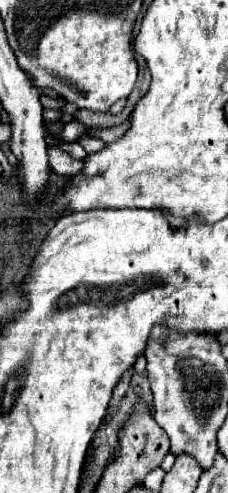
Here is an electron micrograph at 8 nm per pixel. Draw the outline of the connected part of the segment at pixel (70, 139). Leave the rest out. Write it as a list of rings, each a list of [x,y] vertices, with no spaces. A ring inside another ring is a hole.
[[[70,121],[70,123],[64,125],[64,129],[62,129],[60,133],[54,133],[52,137],[54,137],[54,139],[60,139],[60,141],[66,141],[66,143],[74,143],[74,141],[78,141],[78,135],[80,135],[82,131],[86,131],[86,127],[82,127],[82,123]]]

